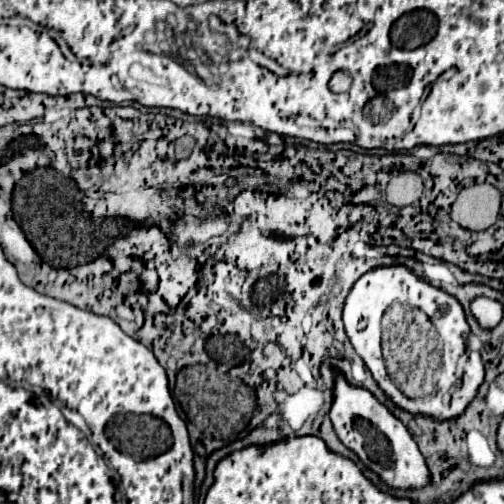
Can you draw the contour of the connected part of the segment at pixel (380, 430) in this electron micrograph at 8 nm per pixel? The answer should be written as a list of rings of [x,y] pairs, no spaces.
[[[342,374],[336,376],[330,420],[340,442],[350,448],[368,470],[378,474],[380,482],[384,482],[388,488],[410,490],[424,488],[432,482],[432,474],[424,462],[424,456],[420,454],[406,426],[394,418],[368,390],[348,384]]]

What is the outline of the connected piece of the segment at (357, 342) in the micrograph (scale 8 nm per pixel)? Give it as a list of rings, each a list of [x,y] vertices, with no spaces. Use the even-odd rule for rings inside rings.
[[[380,266],[380,268],[366,272],[350,290],[346,304],[344,304],[342,320],[344,320],[346,334],[356,350],[356,354],[364,360],[372,378],[380,386],[380,390],[386,396],[390,396],[390,400],[398,408],[402,408],[414,416],[416,414],[430,416],[432,420],[456,420],[460,414],[466,412],[468,404],[476,398],[478,388],[484,382],[484,362],[480,358],[478,348],[470,346],[470,340],[468,340],[470,326],[466,322],[462,306],[448,292],[416,278],[406,266]],[[392,304],[404,304],[410,308],[418,308],[420,312],[424,312],[428,316],[428,320],[434,324],[434,328],[440,336],[442,370],[438,376],[434,376],[436,380],[430,380],[430,382],[434,382],[434,392],[436,392],[436,394],[430,392],[432,396],[408,398],[400,388],[394,386],[394,382],[388,376],[388,370],[386,370],[386,364],[382,358],[382,348],[380,348],[380,332],[382,332],[380,320]]]

